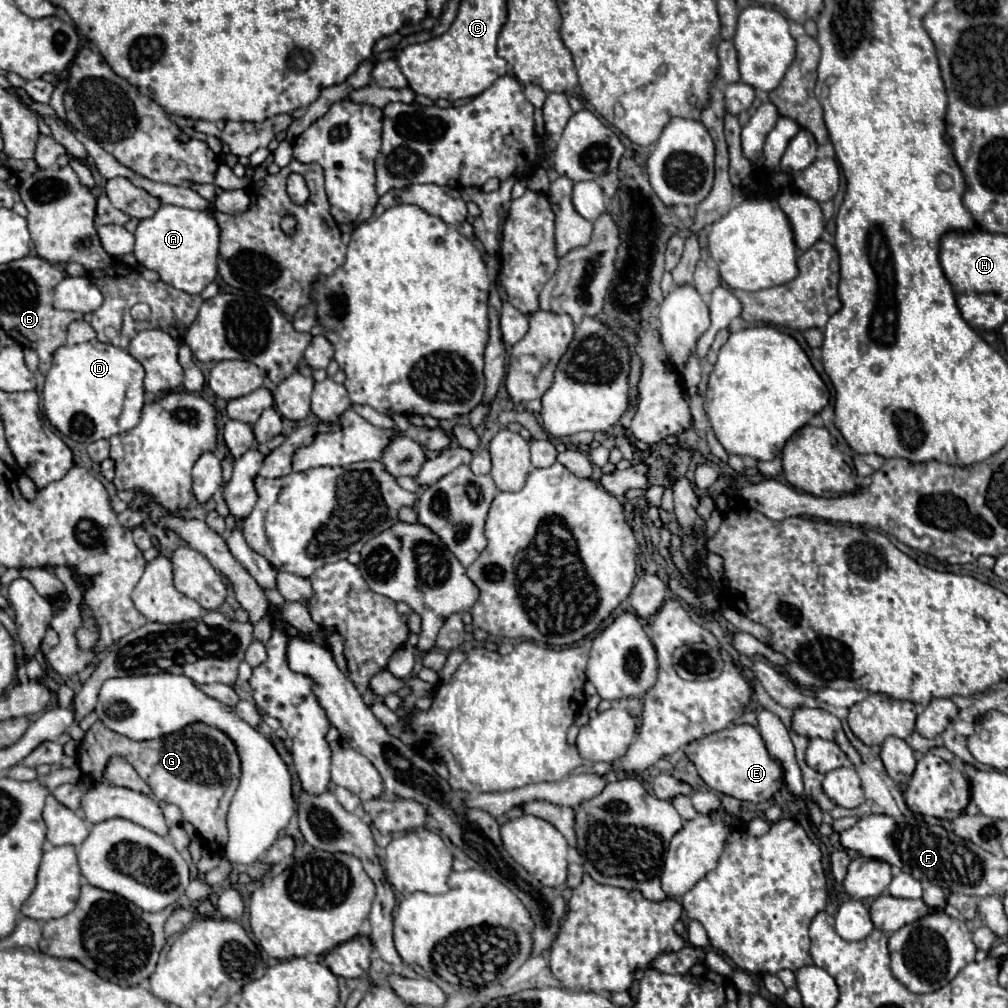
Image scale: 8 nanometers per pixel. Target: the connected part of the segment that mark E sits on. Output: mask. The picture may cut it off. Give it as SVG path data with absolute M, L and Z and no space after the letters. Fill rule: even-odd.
M732 724L720 732L712 732L694 740L686 748L686 756L694 762L700 778L716 792L746 800L752 804L768 802L782 786L782 768L766 750L758 728L748 724Z

